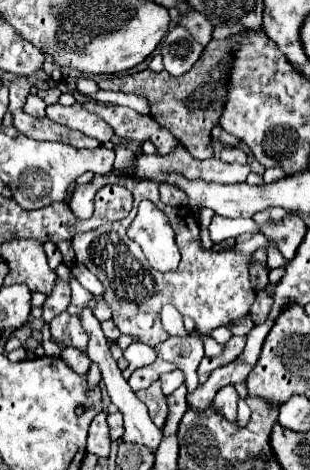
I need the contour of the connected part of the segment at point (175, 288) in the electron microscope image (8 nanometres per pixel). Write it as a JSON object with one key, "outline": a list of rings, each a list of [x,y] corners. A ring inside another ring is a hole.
{"outline":[[[123,179],[123,181],[127,181],[127,189],[135,195],[137,201],[151,199],[159,209],[163,209],[165,215],[169,215],[169,223],[173,225],[173,231],[177,231],[181,263],[177,271],[171,273],[159,273],[151,269],[149,263],[141,257],[137,243],[127,239],[125,231],[127,225],[131,223],[129,217],[99,229],[91,229],[87,233],[79,233],[71,239],[77,261],[83,263],[93,275],[97,275],[99,281],[105,285],[105,289],[109,289],[109,307],[113,311],[113,321],[117,323],[119,331],[135,335],[151,347],[165,341],[169,333],[161,327],[161,323],[157,333],[159,311],[165,303],[177,305],[179,313],[183,317],[191,317],[195,321],[195,329],[203,335],[209,335],[213,329],[229,325],[249,315],[249,309],[255,301],[255,291],[249,279],[247,257],[231,249],[225,251],[203,249],[199,239],[199,223],[191,207],[165,205],[159,199],[159,183],[135,181],[135,179]]]}

